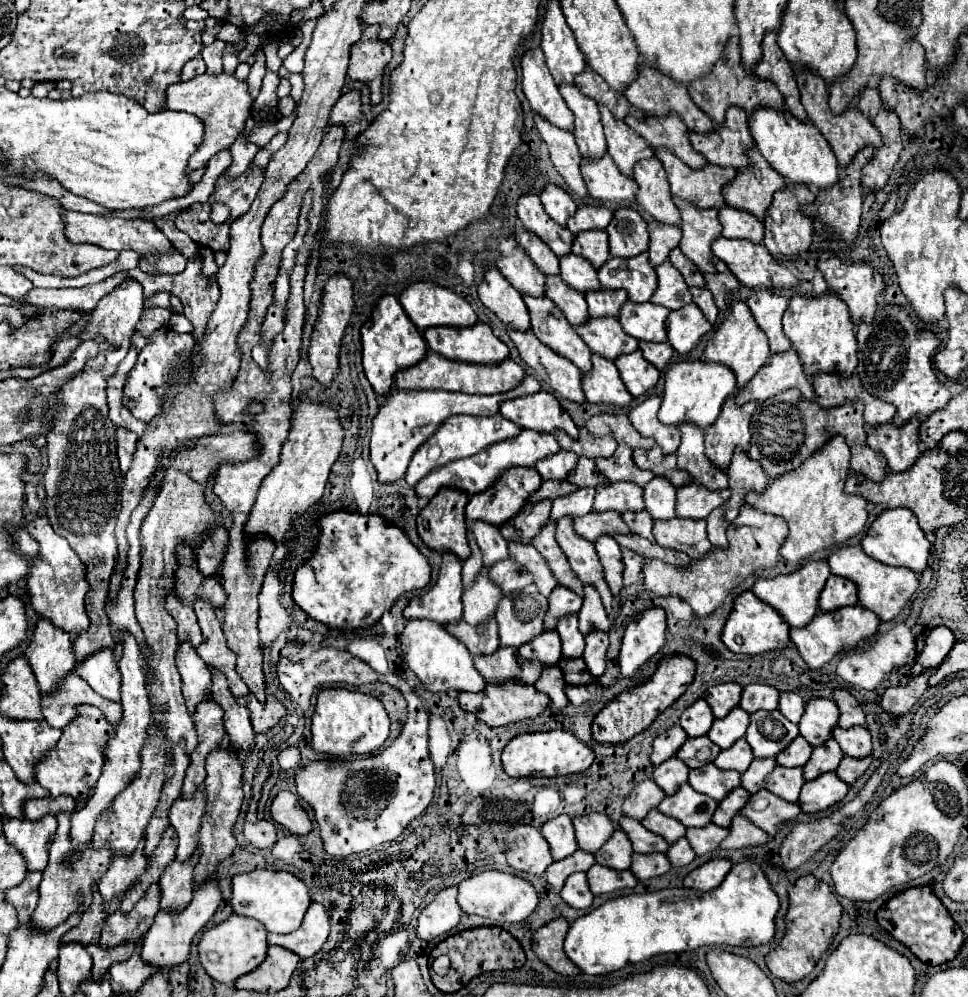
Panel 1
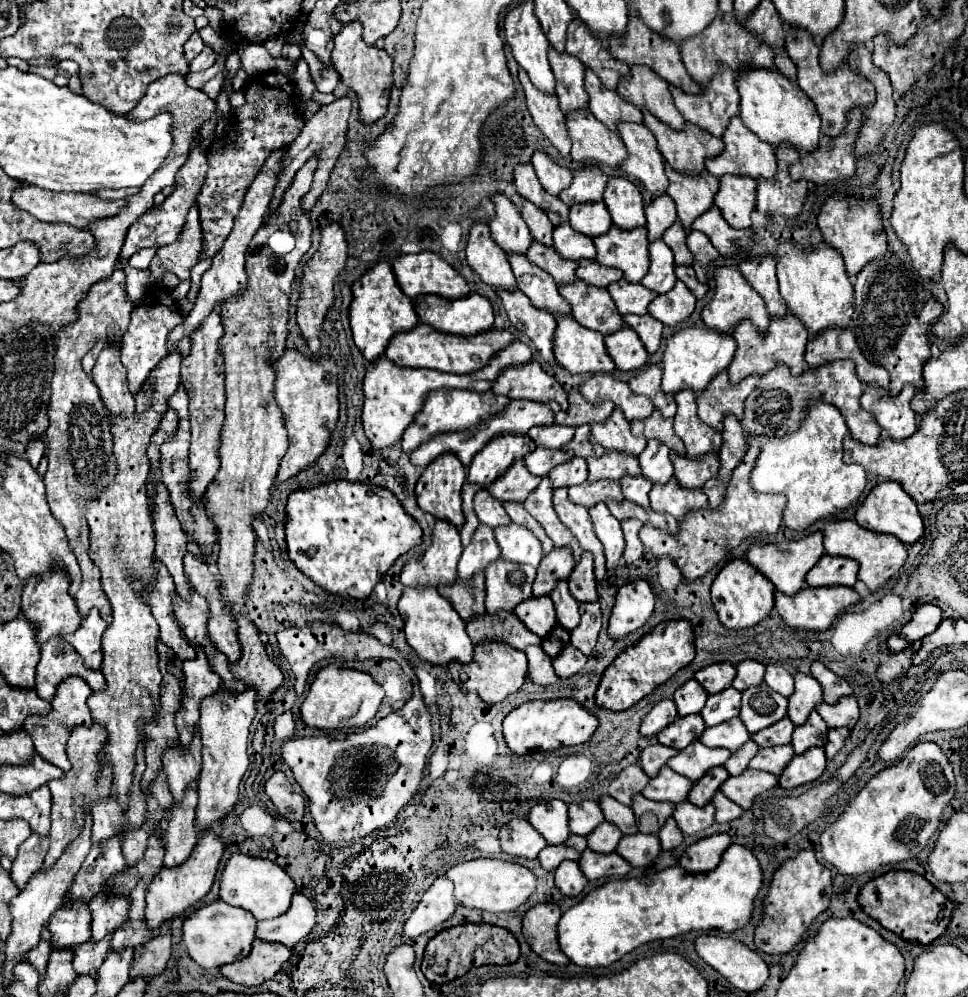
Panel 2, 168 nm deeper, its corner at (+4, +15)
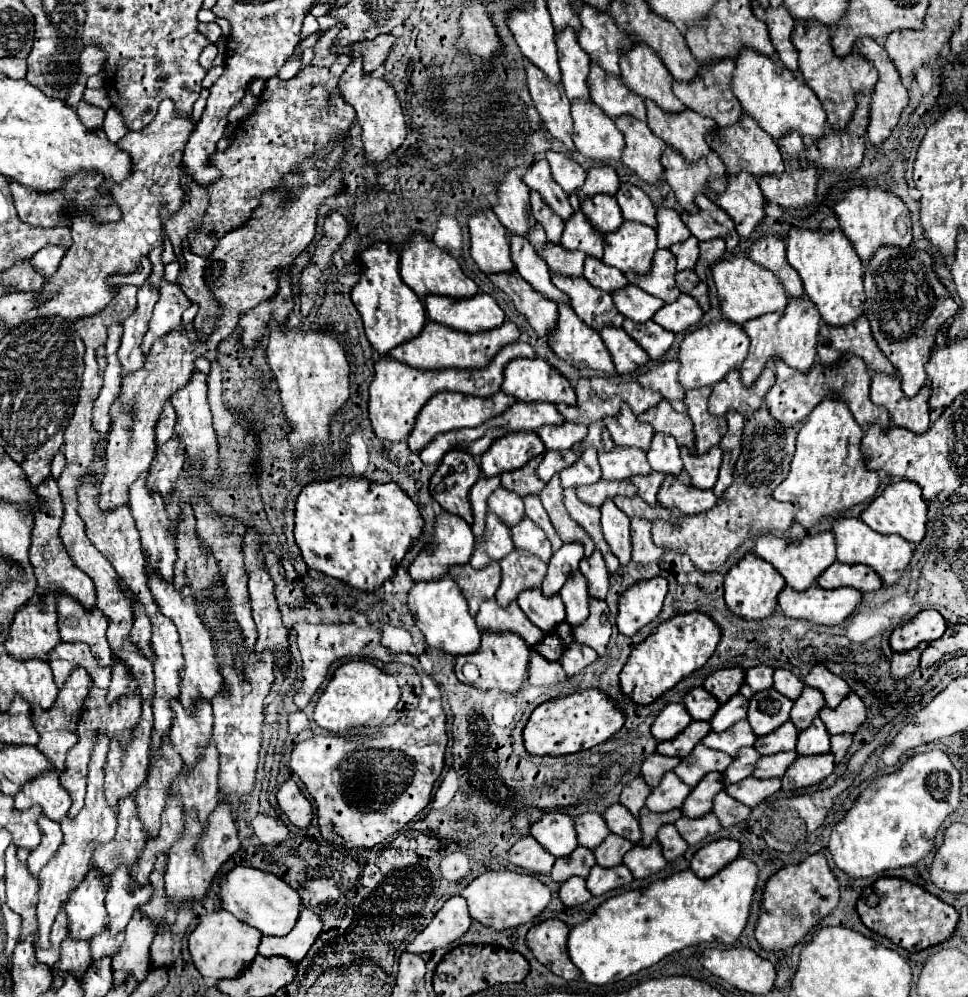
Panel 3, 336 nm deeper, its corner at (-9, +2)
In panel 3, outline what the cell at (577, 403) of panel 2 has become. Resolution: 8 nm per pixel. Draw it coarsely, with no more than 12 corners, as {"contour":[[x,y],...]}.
{"contour":[[589,378],[575,384],[575,406],[557,404],[565,420],[581,424],[617,416],[619,394],[597,398]]}

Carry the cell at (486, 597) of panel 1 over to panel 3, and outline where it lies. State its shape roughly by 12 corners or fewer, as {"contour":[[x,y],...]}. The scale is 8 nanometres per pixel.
{"contour":[[487,514],[471,566],[483,568],[513,550],[509,526]]}

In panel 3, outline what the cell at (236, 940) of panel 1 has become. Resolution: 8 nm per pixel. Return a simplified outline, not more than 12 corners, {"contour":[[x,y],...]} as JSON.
{"contour":[[233,914],[203,916],[189,934],[201,976],[235,978],[261,934]]}

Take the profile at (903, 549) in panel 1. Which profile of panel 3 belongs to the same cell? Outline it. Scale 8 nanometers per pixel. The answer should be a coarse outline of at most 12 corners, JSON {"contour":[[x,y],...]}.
{"contour":[[913,480],[889,484],[861,514],[881,534],[925,536],[927,504]]}

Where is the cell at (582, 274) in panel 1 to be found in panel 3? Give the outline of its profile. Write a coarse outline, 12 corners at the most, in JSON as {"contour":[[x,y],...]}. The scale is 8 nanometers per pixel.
{"contour":[[581,210],[565,222],[561,246],[603,258],[603,234]]}

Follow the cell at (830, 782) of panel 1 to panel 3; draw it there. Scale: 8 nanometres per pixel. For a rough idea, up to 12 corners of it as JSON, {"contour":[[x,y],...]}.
{"contour":[[833,754],[797,756],[783,774],[791,792],[823,782],[835,768]]}

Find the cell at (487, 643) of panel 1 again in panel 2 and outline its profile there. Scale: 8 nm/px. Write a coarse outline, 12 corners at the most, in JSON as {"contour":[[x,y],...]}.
{"contour":[[484,573],[438,589],[468,623],[486,613]]}

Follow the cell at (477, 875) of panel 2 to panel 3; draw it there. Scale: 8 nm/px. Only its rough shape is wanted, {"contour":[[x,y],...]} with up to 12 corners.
{"contour":[[509,870],[483,872],[461,896],[493,930],[531,922],[551,892]]}

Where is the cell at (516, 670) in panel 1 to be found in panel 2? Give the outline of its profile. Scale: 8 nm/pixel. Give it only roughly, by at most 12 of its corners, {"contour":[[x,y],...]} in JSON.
{"contour":[[514,613],[476,617],[466,625],[474,645],[494,641],[524,651],[540,645]]}

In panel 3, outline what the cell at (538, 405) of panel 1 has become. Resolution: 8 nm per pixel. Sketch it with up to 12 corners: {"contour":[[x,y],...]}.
{"contour":[[515,358],[501,390],[521,402],[573,404],[569,380],[543,358]]}

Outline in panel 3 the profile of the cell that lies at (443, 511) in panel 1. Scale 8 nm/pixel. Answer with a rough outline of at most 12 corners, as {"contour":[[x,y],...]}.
{"contour":[[465,450],[443,456],[431,496],[449,514],[473,522],[469,490],[481,468]]}

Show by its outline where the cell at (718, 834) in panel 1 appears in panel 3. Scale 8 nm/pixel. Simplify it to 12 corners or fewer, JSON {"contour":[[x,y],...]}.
{"contour":[[713,812],[679,818],[675,828],[689,846],[721,830]]}

